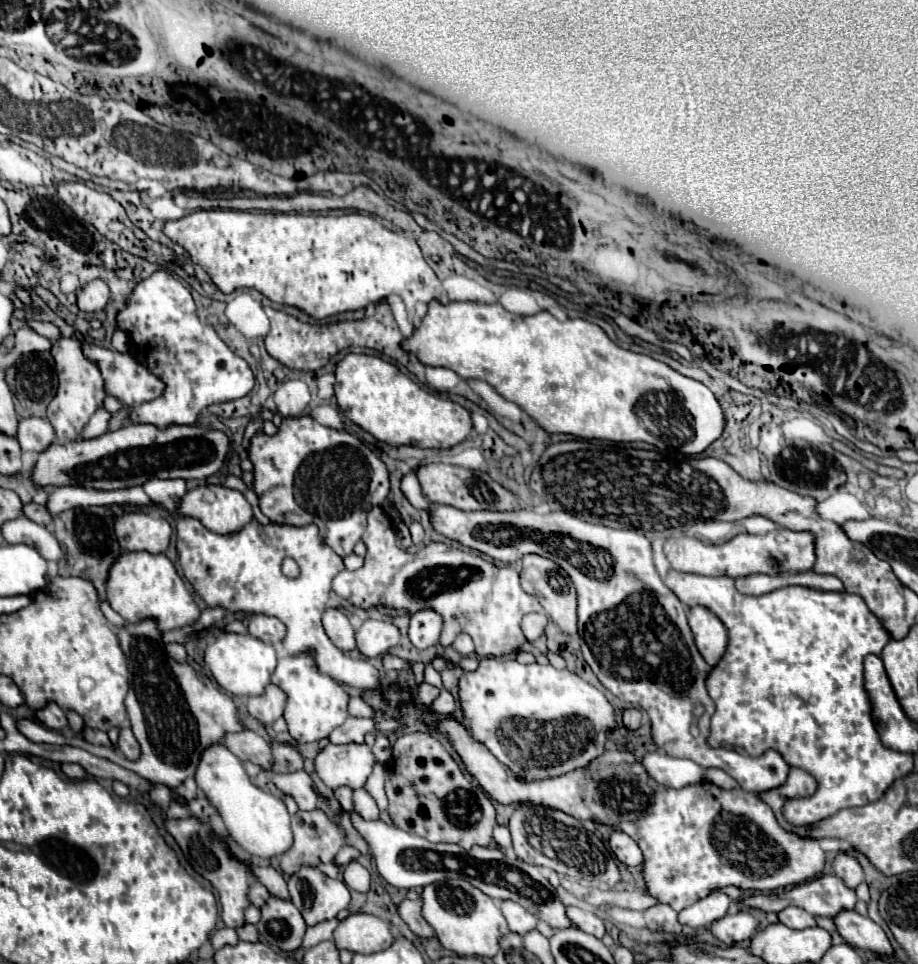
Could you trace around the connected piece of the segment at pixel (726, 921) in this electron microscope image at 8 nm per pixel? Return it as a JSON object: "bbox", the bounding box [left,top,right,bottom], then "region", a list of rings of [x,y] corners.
{"bbox":[708,912,758,946],"region":[[[732,912],[726,914],[724,918],[712,922],[712,926],[708,926],[708,930],[726,946],[738,944],[746,938],[752,938],[752,934],[758,930],[758,922],[750,912]]]}

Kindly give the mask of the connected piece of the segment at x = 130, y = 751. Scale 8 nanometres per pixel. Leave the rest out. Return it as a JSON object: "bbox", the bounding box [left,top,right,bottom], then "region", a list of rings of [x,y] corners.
{"bbox":[118,728,140,760],"region":[[[122,728],[120,730],[120,738],[118,738],[118,748],[124,752],[124,756],[128,760],[138,760],[140,758],[140,744],[134,738],[130,728]]]}

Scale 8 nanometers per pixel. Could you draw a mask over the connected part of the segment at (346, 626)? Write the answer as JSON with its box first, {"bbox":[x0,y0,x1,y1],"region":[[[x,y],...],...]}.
{"bbox":[322,610,356,652],"region":[[[326,610],[322,616],[324,630],[328,638],[344,652],[356,648],[356,638],[354,638],[354,628],[348,620],[348,616],[340,610]]]}

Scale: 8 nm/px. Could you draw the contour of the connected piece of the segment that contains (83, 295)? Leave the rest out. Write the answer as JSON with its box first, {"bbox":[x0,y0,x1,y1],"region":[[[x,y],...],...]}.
{"bbox":[78,280,110,312],"region":[[[92,280],[78,290],[78,308],[82,312],[104,310],[108,304],[108,298],[110,298],[108,284],[104,280]]]}

